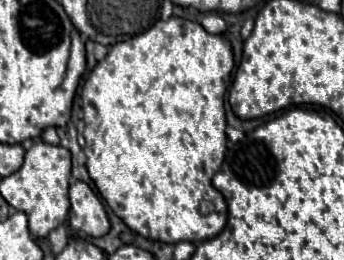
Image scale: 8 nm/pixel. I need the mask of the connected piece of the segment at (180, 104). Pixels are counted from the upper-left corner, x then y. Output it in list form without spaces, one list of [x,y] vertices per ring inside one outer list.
[[[171,16],[169,20],[159,20],[155,22],[147,32],[137,34],[125,42],[117,42],[111,46],[109,54],[105,56],[105,60],[97,62],[97,66],[91,70],[91,78],[85,80],[83,84],[83,92],[81,92],[81,100],[83,100],[83,120],[85,120],[85,142],[87,142],[87,154],[89,154],[89,176],[95,182],[99,194],[103,196],[103,200],[109,204],[109,208],[137,234],[151,238],[151,240],[159,240],[159,242],[167,242],[167,244],[177,244],[177,242],[201,242],[207,238],[217,236],[225,222],[227,222],[227,204],[225,198],[219,190],[213,188],[211,178],[213,174],[221,168],[223,158],[225,158],[225,150],[227,150],[227,120],[225,120],[225,108],[223,108],[223,100],[225,100],[225,92],[227,86],[231,82],[231,72],[233,72],[235,60],[233,60],[233,50],[231,44],[225,36],[215,36],[209,34],[199,22],[191,22],[191,20],[183,20],[177,16]]]

